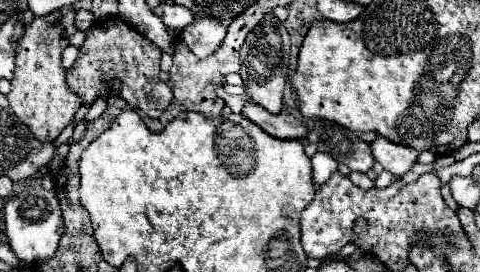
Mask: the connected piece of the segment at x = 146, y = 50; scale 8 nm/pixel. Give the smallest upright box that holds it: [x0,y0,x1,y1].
[67,17,173,119]

